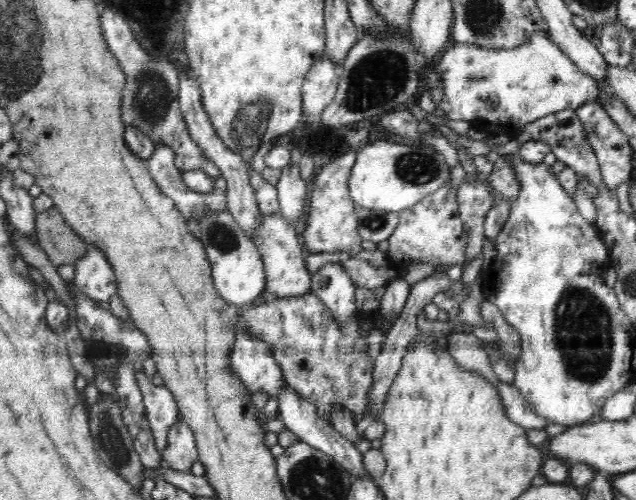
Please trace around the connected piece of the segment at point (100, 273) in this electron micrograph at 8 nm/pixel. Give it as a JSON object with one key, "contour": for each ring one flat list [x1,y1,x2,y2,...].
{"contour":[[88,246,84,258,76,264,73,282,90,299,96,302,108,301,115,296,118,286,115,272,107,256,94,246]]}

